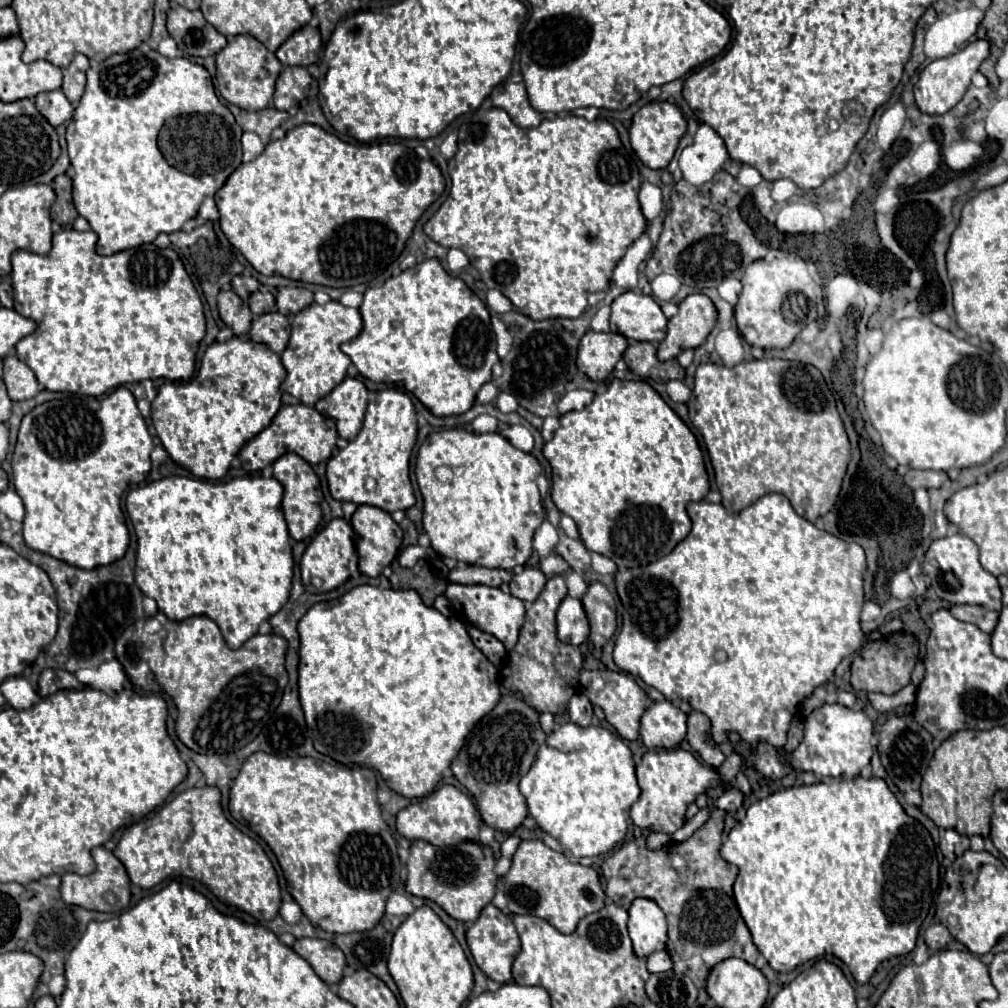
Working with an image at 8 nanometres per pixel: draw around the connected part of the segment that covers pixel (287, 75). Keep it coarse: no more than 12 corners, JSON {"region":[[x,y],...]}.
{"region":[[286,66],[274,92],[274,106],[290,110],[306,98],[312,76]]}

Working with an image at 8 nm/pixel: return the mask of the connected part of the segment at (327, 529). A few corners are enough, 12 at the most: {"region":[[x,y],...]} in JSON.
{"region":[[332,518],[302,554],[302,584],[330,592],[358,570],[354,530]]}

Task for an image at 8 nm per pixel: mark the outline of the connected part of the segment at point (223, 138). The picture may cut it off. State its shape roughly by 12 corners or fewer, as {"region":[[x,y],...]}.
{"region":[[148,44],[86,76],[72,198],[110,256],[234,172],[204,66]]}

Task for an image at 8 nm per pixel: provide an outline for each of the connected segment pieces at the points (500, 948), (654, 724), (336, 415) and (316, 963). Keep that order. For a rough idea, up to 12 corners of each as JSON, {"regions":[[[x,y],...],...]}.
{"regions":[[[494,904],[468,928],[474,962],[498,984],[512,980],[520,940]],[[654,702],[640,720],[648,748],[674,748],[686,736],[686,714]],[[344,378],[316,410],[336,422],[344,440],[362,428],[368,390]],[[300,938],[292,950],[334,984],[346,966],[330,940]]]}

